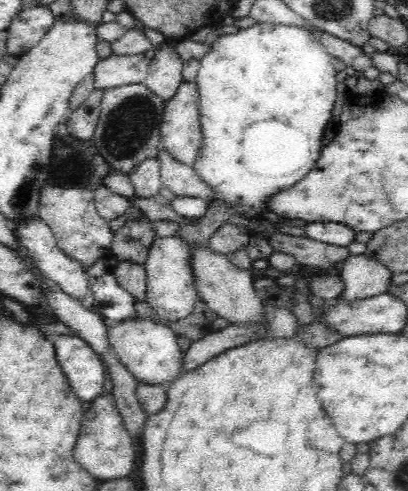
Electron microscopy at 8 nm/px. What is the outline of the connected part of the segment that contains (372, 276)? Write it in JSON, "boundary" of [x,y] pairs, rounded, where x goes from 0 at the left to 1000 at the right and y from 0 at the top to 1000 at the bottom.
{"boundary":[[[855,517],[833,554],[843,591],[821,611],[870,613],[944,597],[958,585],[961,552],[895,517]]]}

